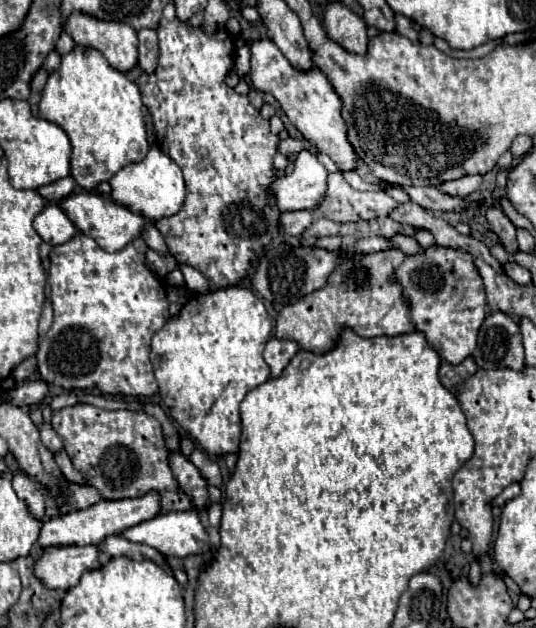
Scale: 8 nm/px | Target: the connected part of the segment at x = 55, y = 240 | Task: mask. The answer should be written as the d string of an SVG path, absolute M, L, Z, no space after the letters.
M56 203L48 205L44 211L40 211L34 217L32 225L34 225L36 233L42 237L42 241L46 241L50 245L62 245L78 233L74 223L66 217L66 213Z

